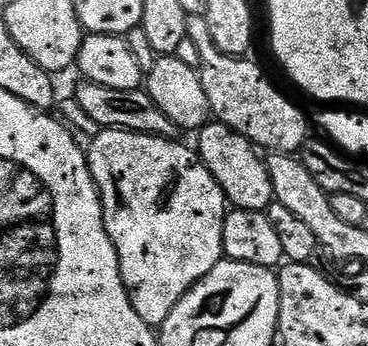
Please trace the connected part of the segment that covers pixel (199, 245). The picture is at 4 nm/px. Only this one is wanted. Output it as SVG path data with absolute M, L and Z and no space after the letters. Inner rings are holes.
M100 130L97 138L92 143L87 143L86 153L88 156L88 167L92 173L92 179L96 185L96 191L100 193L100 203L104 209L104 223L106 232L118 252L118 264L122 272L122 284L130 296L130 304L134 304L134 312L146 320L146 324L153 328L164 325L166 316L174 312L178 300L186 296L186 292L192 290L194 284L198 284L210 272L210 268L217 266L224 258L224 245L222 244L222 228L224 227L224 216L226 213L226 199L222 188L210 176L210 172L204 167L199 153L191 145L183 146L180 140L170 138L155 138L149 134L135 134L125 130Z

